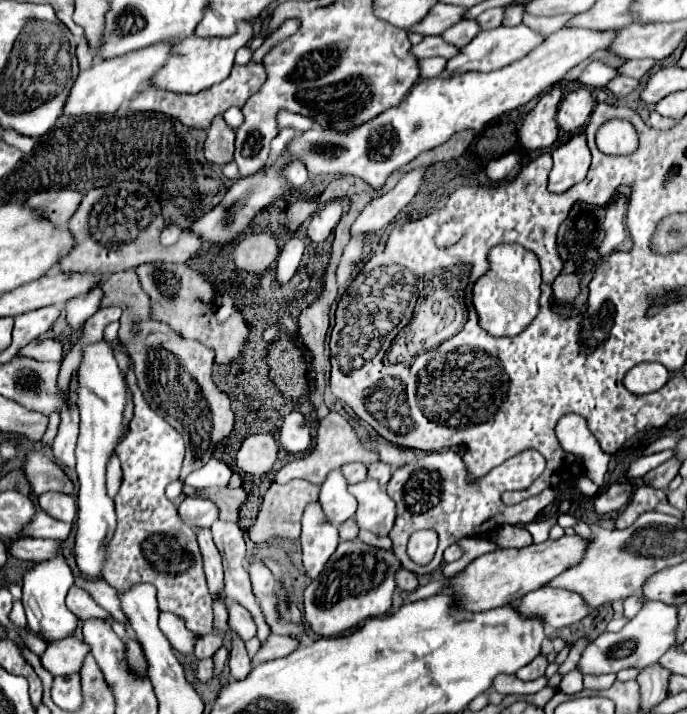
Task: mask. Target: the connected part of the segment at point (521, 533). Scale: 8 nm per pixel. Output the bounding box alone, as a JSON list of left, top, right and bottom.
[492,526,532,548]

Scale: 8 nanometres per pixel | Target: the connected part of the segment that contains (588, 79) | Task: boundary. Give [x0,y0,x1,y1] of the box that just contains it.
[578,60,620,88]

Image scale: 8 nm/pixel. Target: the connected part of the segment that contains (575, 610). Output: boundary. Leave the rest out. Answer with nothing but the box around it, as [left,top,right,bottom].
[516,586,592,630]

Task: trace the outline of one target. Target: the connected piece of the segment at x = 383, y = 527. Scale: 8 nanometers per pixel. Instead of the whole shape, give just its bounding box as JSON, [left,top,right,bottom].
[348,478,396,536]

